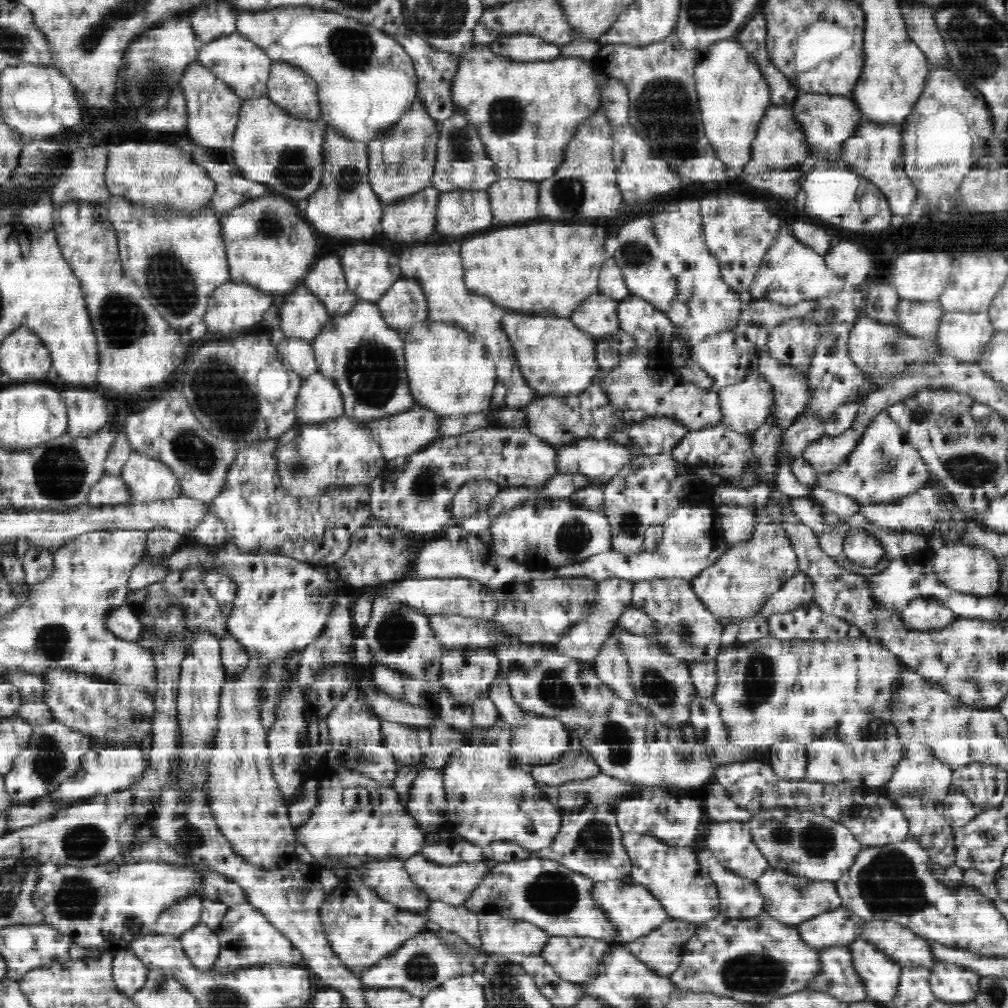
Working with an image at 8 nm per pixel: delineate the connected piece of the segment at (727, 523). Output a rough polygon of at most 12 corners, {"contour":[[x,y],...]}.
{"contour":[[714,507],[726,549],[752,538],[757,513]]}

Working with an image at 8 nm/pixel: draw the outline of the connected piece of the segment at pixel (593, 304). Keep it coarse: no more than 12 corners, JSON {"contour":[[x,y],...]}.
{"contour":[[596,292],[571,315],[596,339],[620,330],[618,300]]}

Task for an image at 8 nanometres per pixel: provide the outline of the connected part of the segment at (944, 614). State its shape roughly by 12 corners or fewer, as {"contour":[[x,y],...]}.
{"contour":[[916,599],[901,612],[908,631],[932,632],[958,618],[938,601]]}

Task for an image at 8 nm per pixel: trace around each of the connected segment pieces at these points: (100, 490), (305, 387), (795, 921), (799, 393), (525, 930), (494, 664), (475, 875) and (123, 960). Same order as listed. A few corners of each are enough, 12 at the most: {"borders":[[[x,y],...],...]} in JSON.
{"borders":[[[102,475],[87,504],[104,507],[130,502],[120,475]],[[317,371],[303,380],[296,423],[322,424],[343,414],[331,377]],[[764,870],[764,910],[797,926],[840,909],[835,882]],[[760,354],[782,432],[804,414],[809,373]],[[480,913],[482,950],[541,954],[551,936],[510,914]],[[445,649],[444,689],[466,704],[501,672],[488,649]],[[404,859],[432,901],[463,905],[489,868],[485,861],[436,864]],[[132,951],[115,952],[112,974],[126,996],[146,984],[149,968]]]}

